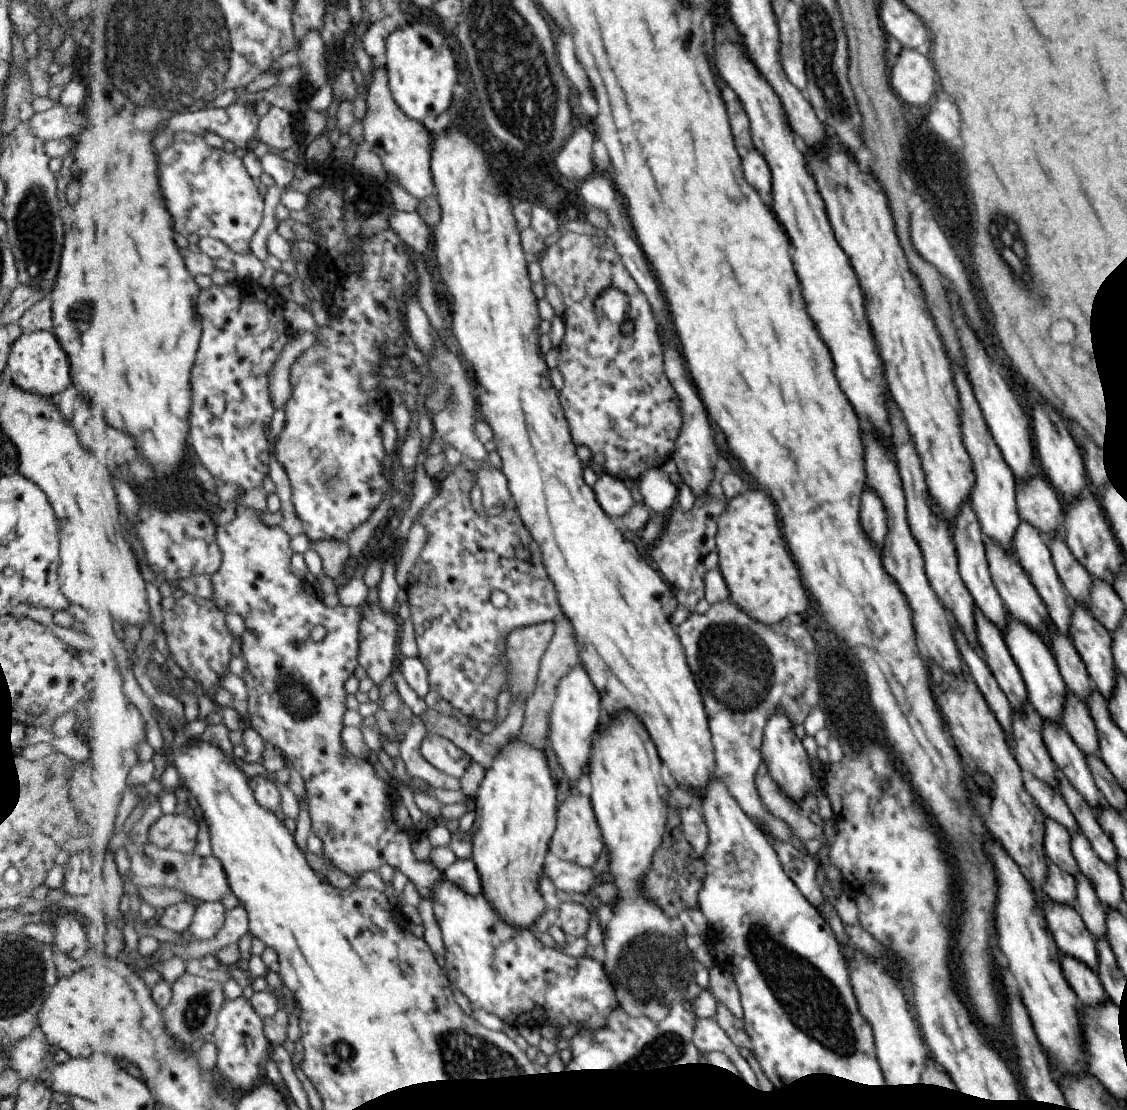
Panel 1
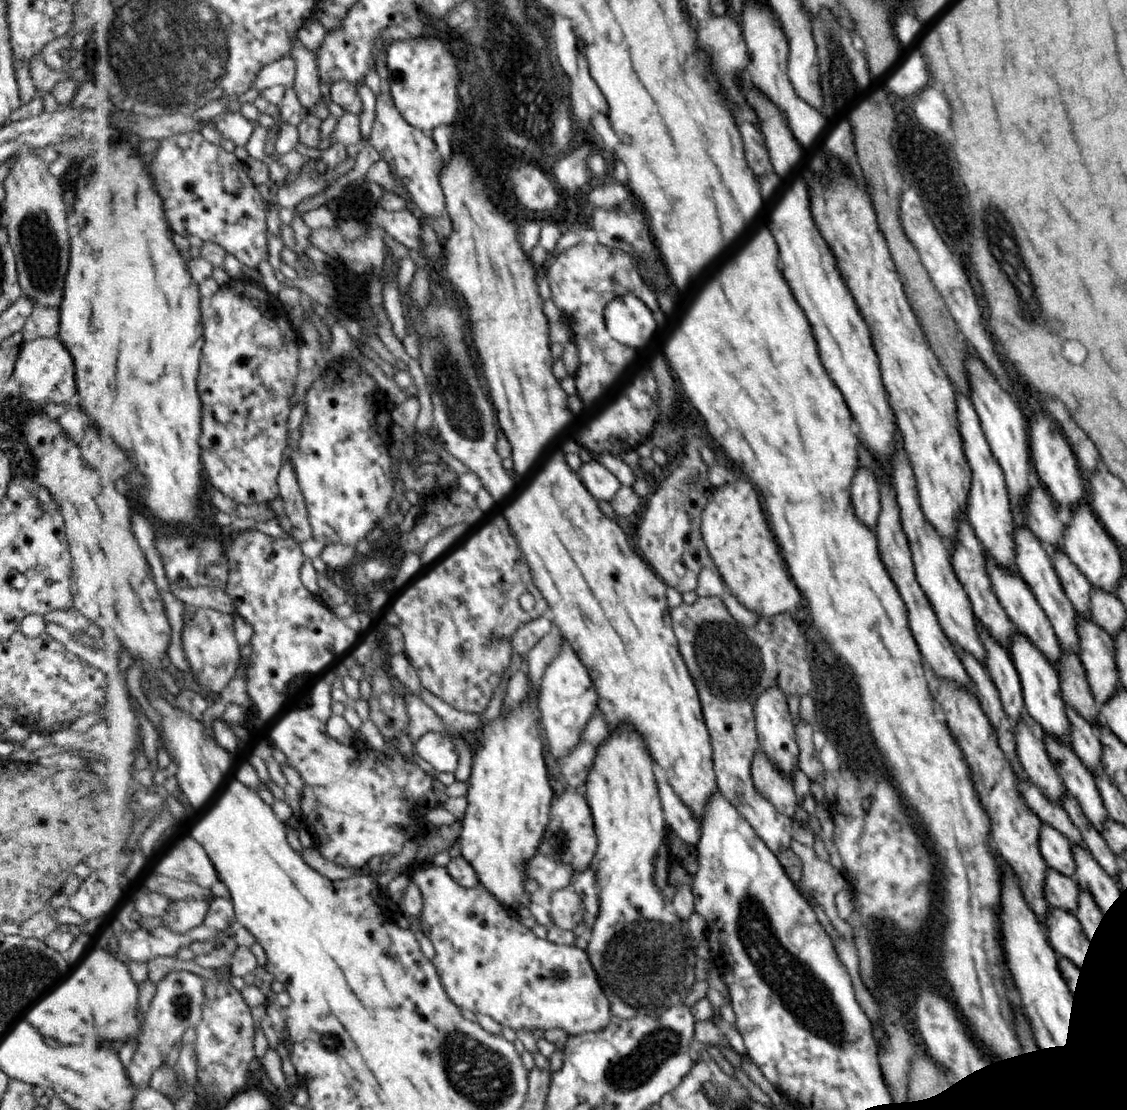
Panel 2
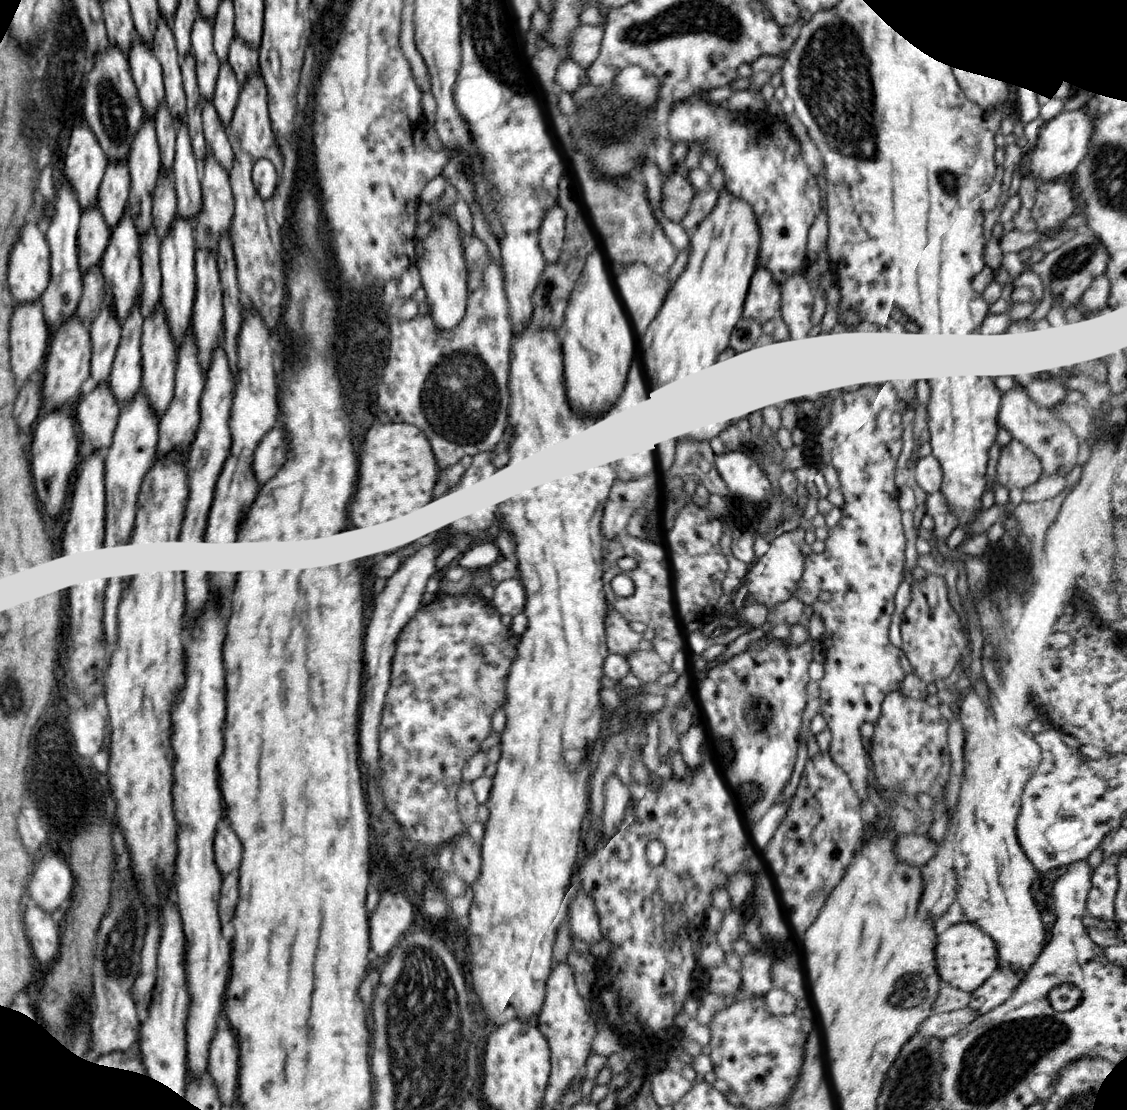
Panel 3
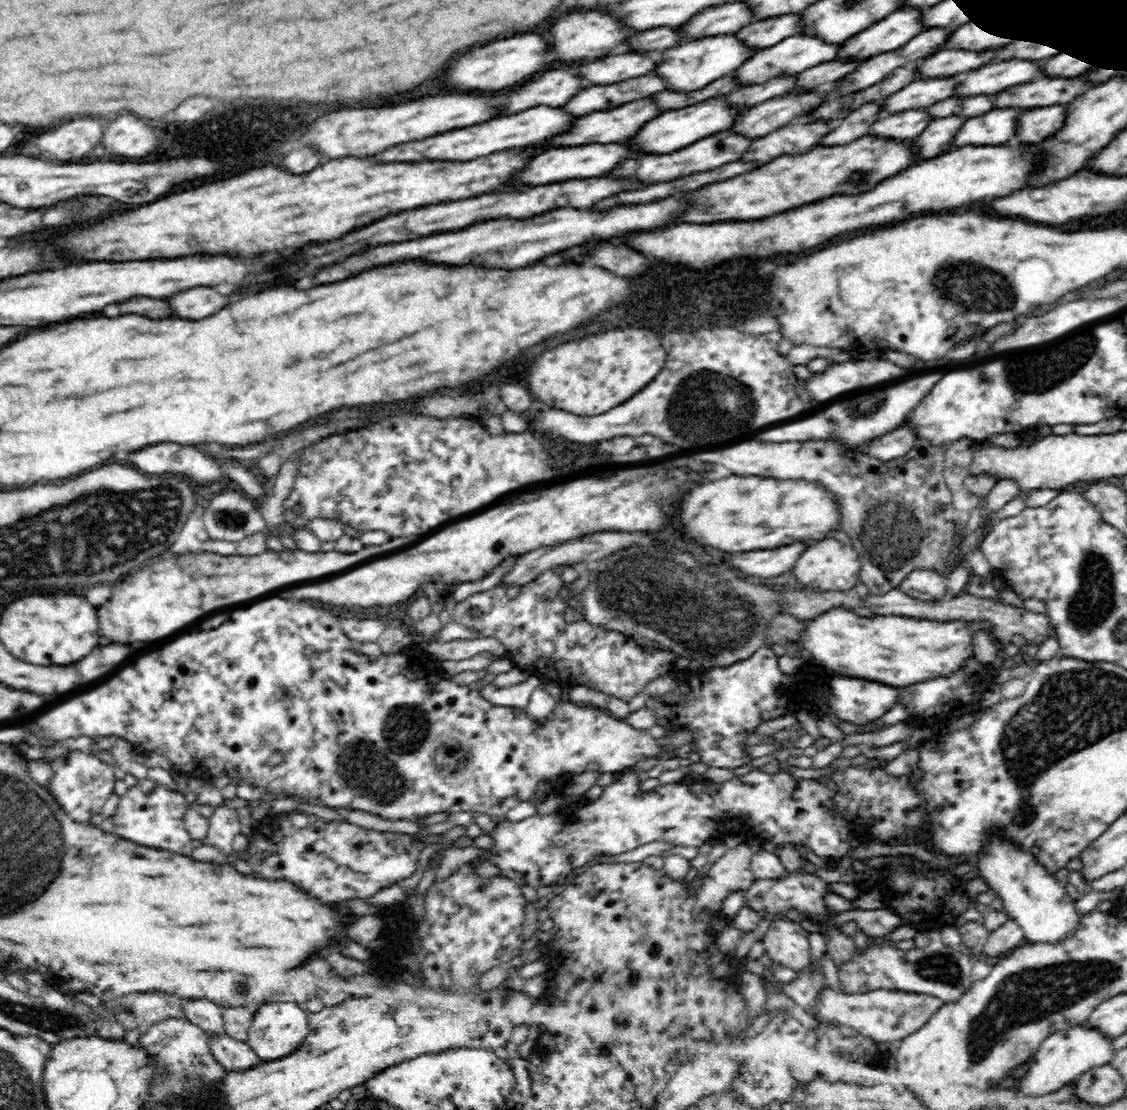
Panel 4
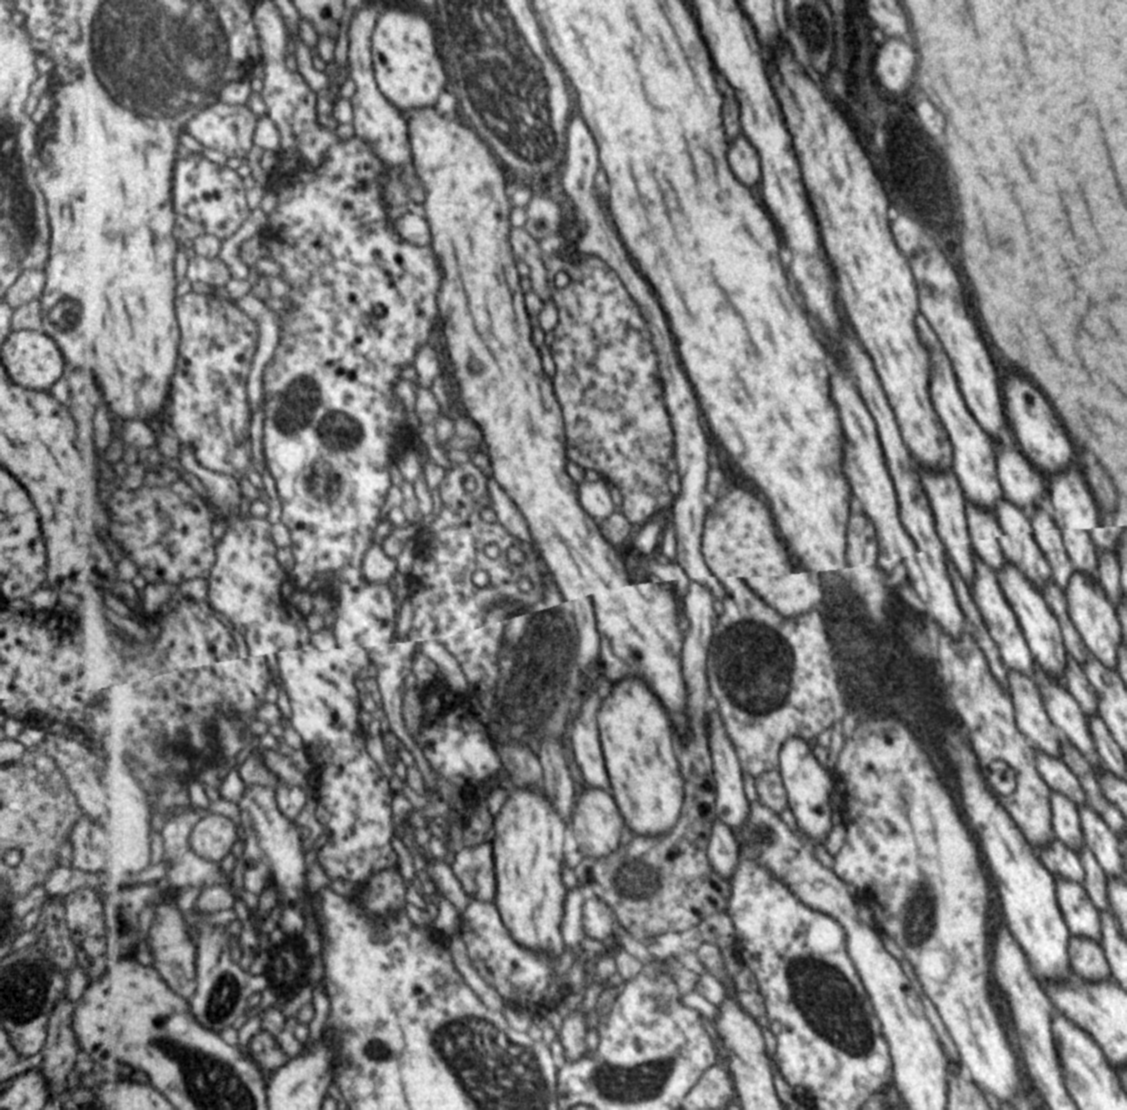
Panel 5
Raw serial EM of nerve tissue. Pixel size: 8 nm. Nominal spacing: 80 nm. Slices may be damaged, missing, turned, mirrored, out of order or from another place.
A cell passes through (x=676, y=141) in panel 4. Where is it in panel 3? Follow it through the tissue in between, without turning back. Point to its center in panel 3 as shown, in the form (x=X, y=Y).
(x=178, y=248)

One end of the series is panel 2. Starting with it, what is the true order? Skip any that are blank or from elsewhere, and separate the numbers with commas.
2, 1, 3, 5, 4

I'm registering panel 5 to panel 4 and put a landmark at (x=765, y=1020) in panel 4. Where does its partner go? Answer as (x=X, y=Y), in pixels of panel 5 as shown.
(x=149, y=829)

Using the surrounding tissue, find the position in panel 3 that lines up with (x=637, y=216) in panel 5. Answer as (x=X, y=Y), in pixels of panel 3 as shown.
(x=345, y=838)

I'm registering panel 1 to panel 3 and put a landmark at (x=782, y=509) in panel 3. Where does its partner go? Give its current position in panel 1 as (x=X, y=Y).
(x=395, y=734)

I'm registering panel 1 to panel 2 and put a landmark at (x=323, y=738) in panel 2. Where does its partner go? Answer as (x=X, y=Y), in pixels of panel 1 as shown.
(x=334, y=748)

